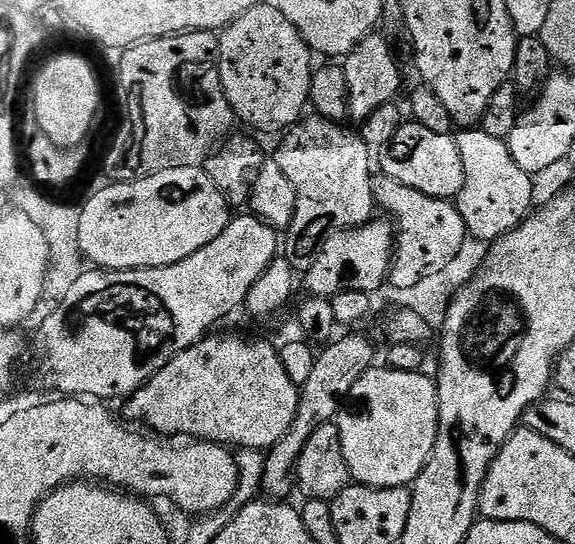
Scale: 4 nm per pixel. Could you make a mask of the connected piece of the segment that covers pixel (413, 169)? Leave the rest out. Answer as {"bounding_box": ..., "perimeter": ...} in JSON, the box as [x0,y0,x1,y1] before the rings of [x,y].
{"bounding_box":[380,120,465,202],"perimeter":[[[410,120],[402,123],[395,137],[380,150],[381,169],[386,178],[411,191],[419,191],[419,195],[430,197],[436,201],[452,202],[463,191],[465,172],[463,161],[459,159],[456,140],[450,135],[439,135],[418,121]]]}

